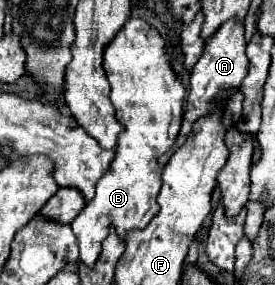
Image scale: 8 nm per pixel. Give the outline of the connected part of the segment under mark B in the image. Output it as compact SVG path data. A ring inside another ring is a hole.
M130 17L124 27L118 31L114 41L104 49L104 71L110 83L110 101L116 109L116 119L124 127L124 131L118 135L118 143L114 147L114 161L110 163L108 171L100 177L96 183L96 195L86 207L80 211L80 215L70 223L74 235L78 237L80 245L80 261L86 265L94 265L94 261L100 255L100 243L108 235L108 227L116 227L118 235L124 239L126 231L130 229L142 229L146 227L152 217L158 213L156 195L162 185L162 167L158 167L158 157L168 153L178 137L180 123L182 123L182 107L184 107L184 85L176 79L166 53L164 53L164 41L158 35L156 29L152 29L146 21Z

